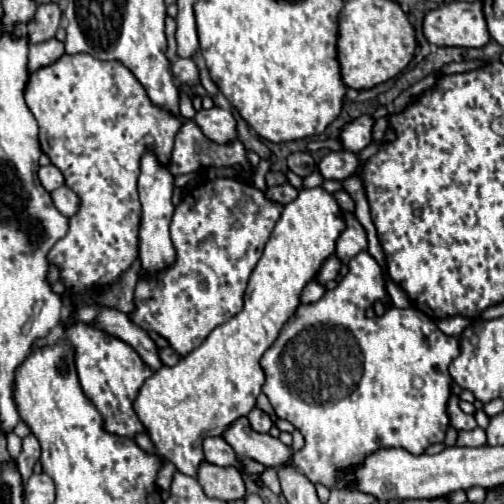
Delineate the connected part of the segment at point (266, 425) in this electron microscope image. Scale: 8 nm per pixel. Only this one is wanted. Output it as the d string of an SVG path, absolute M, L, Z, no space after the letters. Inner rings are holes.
M254 409L254 413L250 413L248 419L250 419L252 429L258 431L258 433L268 433L270 427L272 427L272 419L264 411L260 411L260 409Z

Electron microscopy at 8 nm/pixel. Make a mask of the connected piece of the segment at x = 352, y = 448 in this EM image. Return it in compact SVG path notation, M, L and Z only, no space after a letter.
M360 251L356 257L350 259L348 263L350 271L348 275L340 281L340 285L332 291L328 291L320 301L316 303L308 303L308 305L300 305L298 311L290 317L290 321L284 325L280 337L276 339L276 343L272 345L272 349L268 349L260 361L264 373L266 373L266 385L262 387L264 395L270 399L270 405L274 407L274 413L280 419L290 421L306 439L304 449L294 453L294 465L312 481L312 483L322 483L328 489L350 489L350 467L358 467L364 463L366 457L370 457L372 453L380 451L380 449L406 449L414 455L422 455L430 445L434 443L442 443L446 429L450 425L448 413L446 413L446 405L450 399L450 389L452 389L452 377L448 373L448 363L458 357L458 339L456 337L446 337L436 323L426 317L422 311L418 311L416 307L408 307L408 309L398 309L394 305L388 305L382 317L366 317L366 307L368 307L368 297L376 295L376 285L382 285L382 269L376 263L376 259L368 253L368 251Z

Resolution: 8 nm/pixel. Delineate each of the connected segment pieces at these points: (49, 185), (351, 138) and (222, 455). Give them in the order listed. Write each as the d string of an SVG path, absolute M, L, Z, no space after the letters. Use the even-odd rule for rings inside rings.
M54 165L40 167L40 169L38 169L38 179L40 179L40 183L42 183L42 187L44 187L46 191L56 191L58 187L64 185L64 177L62 177L60 169L54 167Z
M362 115L356 121L348 123L340 135L340 141L344 143L344 149L348 151L362 151L372 143L372 129L374 129L376 119L372 115Z
M208 437L204 441L204 455L208 463L218 467L232 467L238 463L234 449L230 449L230 445L222 437Z

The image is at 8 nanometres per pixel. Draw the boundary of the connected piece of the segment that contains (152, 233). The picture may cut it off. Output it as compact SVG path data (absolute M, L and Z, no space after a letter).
M146 151L140 159L140 179L138 179L138 193L142 203L142 221L140 221L140 261L142 269L164 269L166 265L174 263L174 245L170 239L170 219L174 213L172 205L172 187L174 177L172 173L158 161L154 151Z

